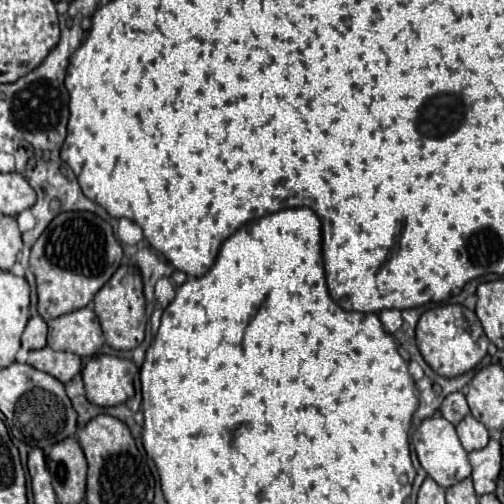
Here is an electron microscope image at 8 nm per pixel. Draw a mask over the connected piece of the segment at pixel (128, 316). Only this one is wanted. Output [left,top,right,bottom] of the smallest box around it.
[93,265,145,351]

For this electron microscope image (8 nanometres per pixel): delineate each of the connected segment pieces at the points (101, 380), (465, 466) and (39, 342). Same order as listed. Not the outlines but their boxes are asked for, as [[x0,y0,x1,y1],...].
[[83,355,137,407],[413,417,471,487],[21,317,47,351]]

